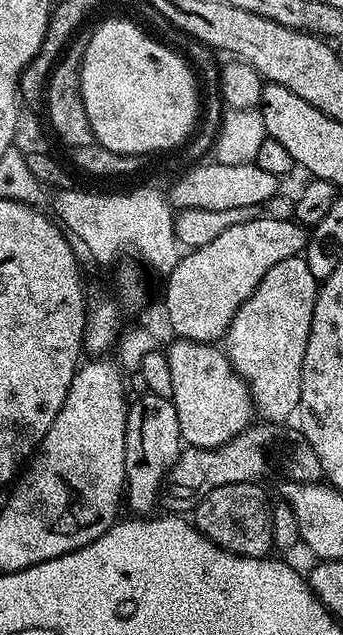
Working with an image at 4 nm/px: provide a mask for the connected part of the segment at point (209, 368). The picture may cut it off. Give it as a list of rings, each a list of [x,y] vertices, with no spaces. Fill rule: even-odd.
[[[180,338],[172,342],[165,357],[171,365],[171,403],[175,406],[175,414],[179,414],[181,439],[190,448],[223,446],[254,423],[252,391],[216,343],[200,344]]]

